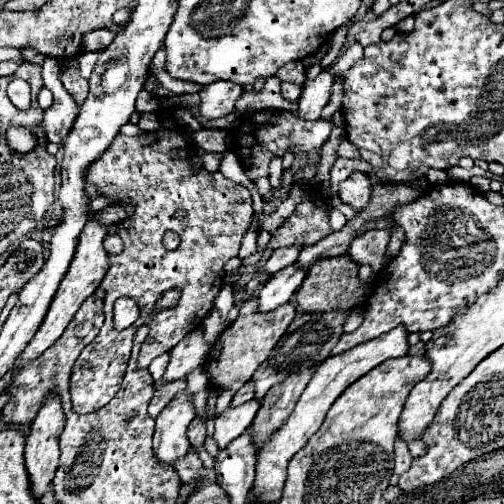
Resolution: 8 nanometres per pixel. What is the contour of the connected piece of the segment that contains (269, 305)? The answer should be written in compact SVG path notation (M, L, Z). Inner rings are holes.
M287 266L283 270L279 270L277 274L273 274L269 278L269 282L259 290L259 312L271 312L275 310L279 304L285 304L291 300L293 292L301 286L305 278L305 272L301 272L299 268Z

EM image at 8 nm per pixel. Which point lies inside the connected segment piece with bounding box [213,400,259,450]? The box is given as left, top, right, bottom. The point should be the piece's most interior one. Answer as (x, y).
(229, 424)

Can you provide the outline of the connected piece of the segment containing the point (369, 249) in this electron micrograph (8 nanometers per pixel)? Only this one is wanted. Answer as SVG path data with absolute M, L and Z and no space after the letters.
M367 230L361 238L355 238L349 248L349 258L357 264L369 264L379 272L385 264L385 248L391 230Z

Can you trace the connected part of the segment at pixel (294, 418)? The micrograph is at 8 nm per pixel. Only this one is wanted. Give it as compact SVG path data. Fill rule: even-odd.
M397 326L389 332L385 332L383 336L361 342L361 344L353 346L351 350L347 350L343 354L337 354L337 356L329 356L323 364L319 364L319 368L315 370L313 378L309 380L309 384L307 384L305 392L301 394L301 398L299 398L293 414L289 416L289 420L277 430L277 436L273 436L273 440L269 440L269 444L265 444L263 450L259 452L259 456L257 456L257 476L255 476L255 486L251 490L253 500L277 502L281 498L283 482L287 478L287 462L317 432L317 428L321 426L327 410L337 400L337 396L349 384L353 384L357 378L367 374L371 368L379 366L383 360L397 358L397 356L407 356L407 352L409 352L407 330L405 330L405 326Z

